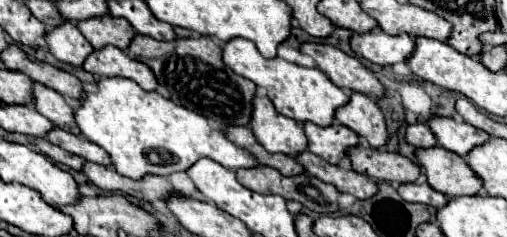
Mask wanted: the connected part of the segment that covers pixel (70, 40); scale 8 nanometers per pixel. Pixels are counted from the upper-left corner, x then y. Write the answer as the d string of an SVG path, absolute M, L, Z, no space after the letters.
M64 22L56 26L52 32L46 36L50 52L66 64L72 66L82 66L84 60L94 52L92 44L82 36L82 32L76 28L72 22Z

